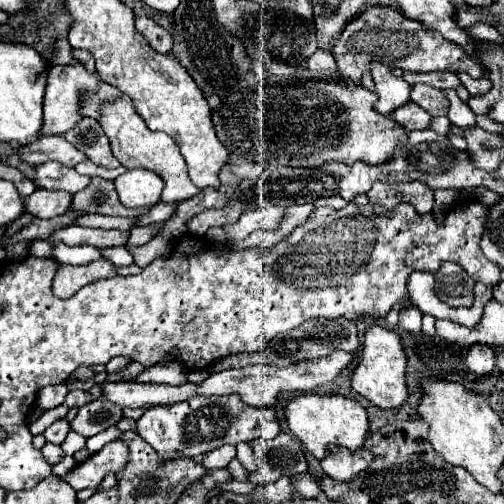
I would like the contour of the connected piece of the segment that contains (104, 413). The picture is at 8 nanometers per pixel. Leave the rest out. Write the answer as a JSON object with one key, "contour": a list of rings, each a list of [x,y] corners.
{"contour":[[[99,398],[79,408],[79,414],[71,422],[71,428],[77,434],[89,438],[109,426],[115,426],[119,420],[121,420],[121,408],[107,402],[105,398]]]}

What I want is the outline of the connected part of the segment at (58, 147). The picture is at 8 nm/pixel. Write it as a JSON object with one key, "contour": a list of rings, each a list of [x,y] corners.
{"contour":[[[61,134],[43,136],[43,138],[39,138],[39,142],[31,142],[31,146],[27,146],[27,150],[19,150],[19,154],[25,162],[31,162],[33,166],[39,166],[49,160],[61,162],[63,166],[75,166],[75,164],[87,160],[85,152],[77,150]]]}

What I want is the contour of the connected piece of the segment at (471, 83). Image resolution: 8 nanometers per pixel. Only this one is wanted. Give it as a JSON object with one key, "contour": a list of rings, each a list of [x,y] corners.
{"contour":[[[459,74],[459,78],[461,78],[461,84],[469,90],[469,94],[485,94],[485,92],[491,90],[491,80],[489,78],[473,80],[467,74]]]}

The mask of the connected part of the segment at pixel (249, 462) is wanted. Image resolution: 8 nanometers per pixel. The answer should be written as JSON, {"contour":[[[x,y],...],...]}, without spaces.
{"contour":[[[239,442],[237,444],[237,460],[249,470],[249,472],[255,472],[257,470],[257,464],[255,464],[255,458],[251,456],[251,444],[249,442]]]}

